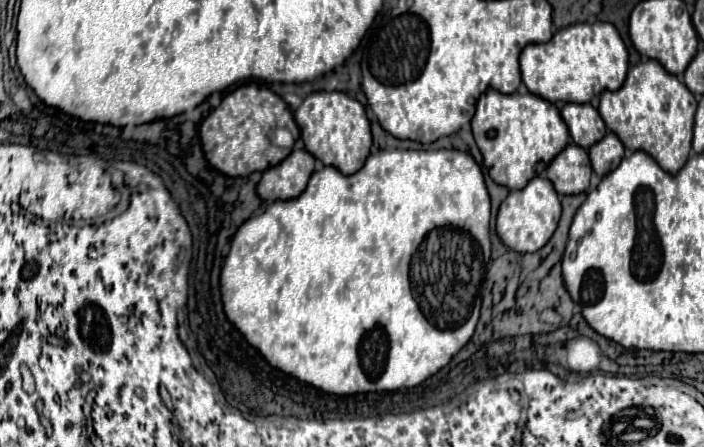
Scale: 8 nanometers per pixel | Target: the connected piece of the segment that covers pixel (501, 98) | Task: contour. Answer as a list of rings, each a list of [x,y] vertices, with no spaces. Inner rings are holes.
[[[488,89],[478,99],[472,133],[484,157],[484,165],[490,169],[490,177],[508,189],[526,187],[528,181],[546,171],[550,161],[568,145],[568,125],[560,117],[558,107],[532,93],[504,95],[496,89]]]

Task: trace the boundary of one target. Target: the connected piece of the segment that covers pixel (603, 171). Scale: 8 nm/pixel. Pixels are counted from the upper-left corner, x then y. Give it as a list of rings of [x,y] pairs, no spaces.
[[[606,133],[602,137],[602,141],[594,143],[590,147],[590,161],[592,161],[592,169],[598,177],[608,175],[610,171],[614,171],[618,167],[618,163],[624,157],[624,145],[622,141],[614,135],[614,133]]]

